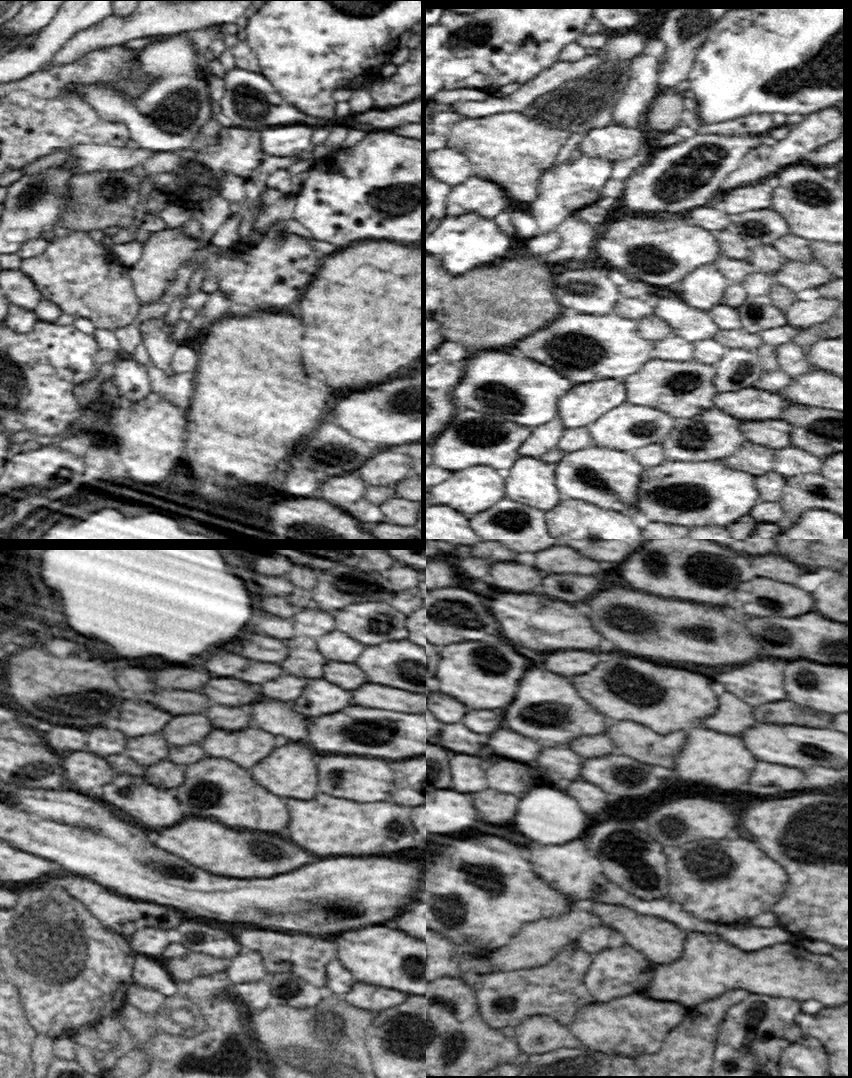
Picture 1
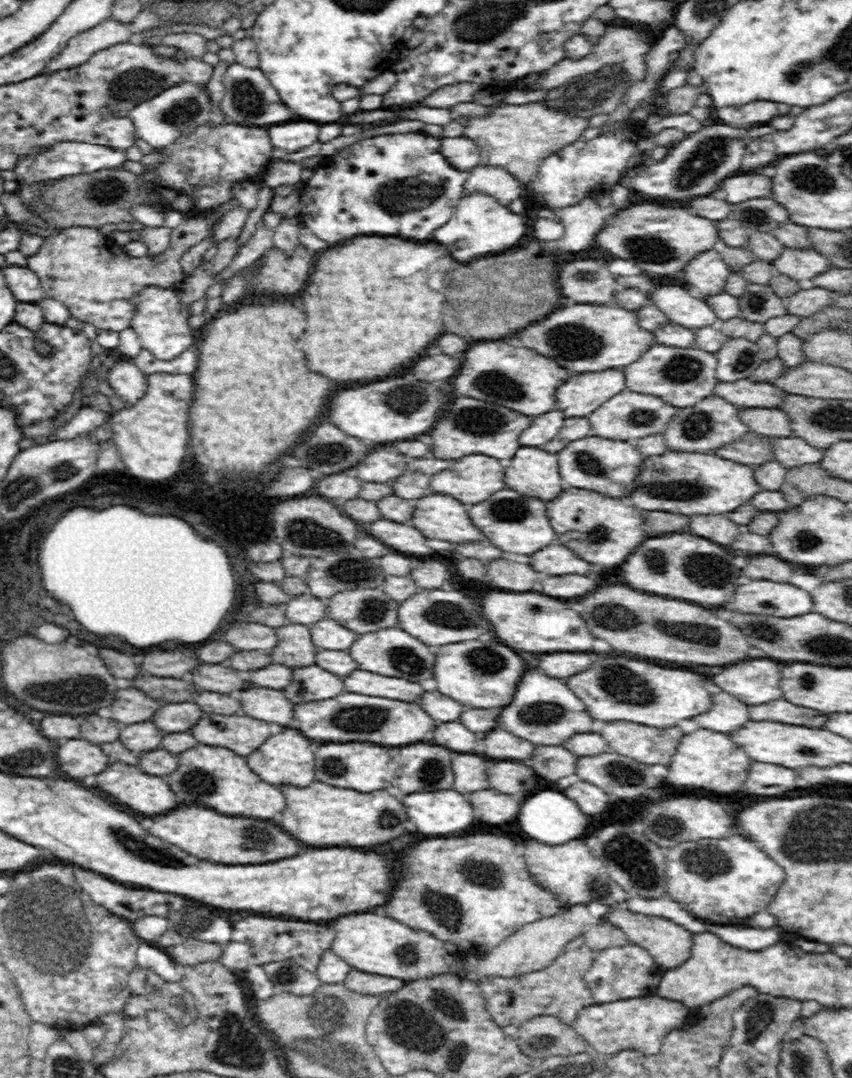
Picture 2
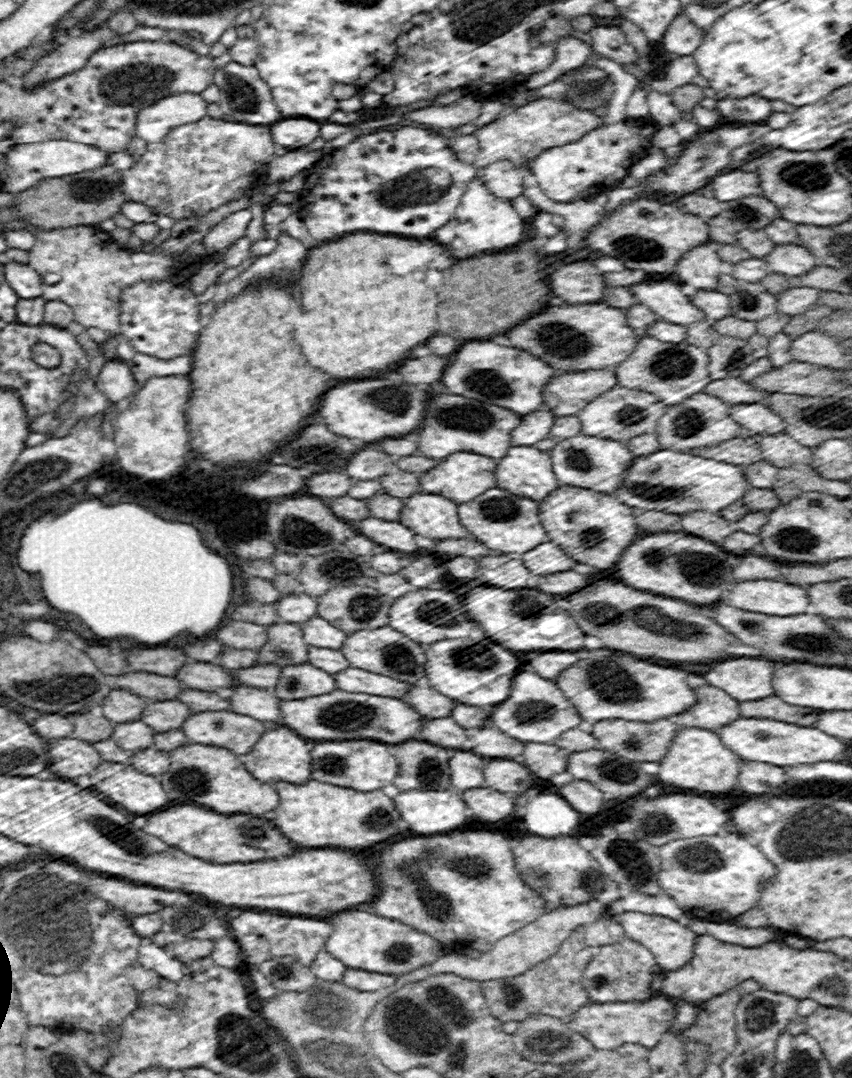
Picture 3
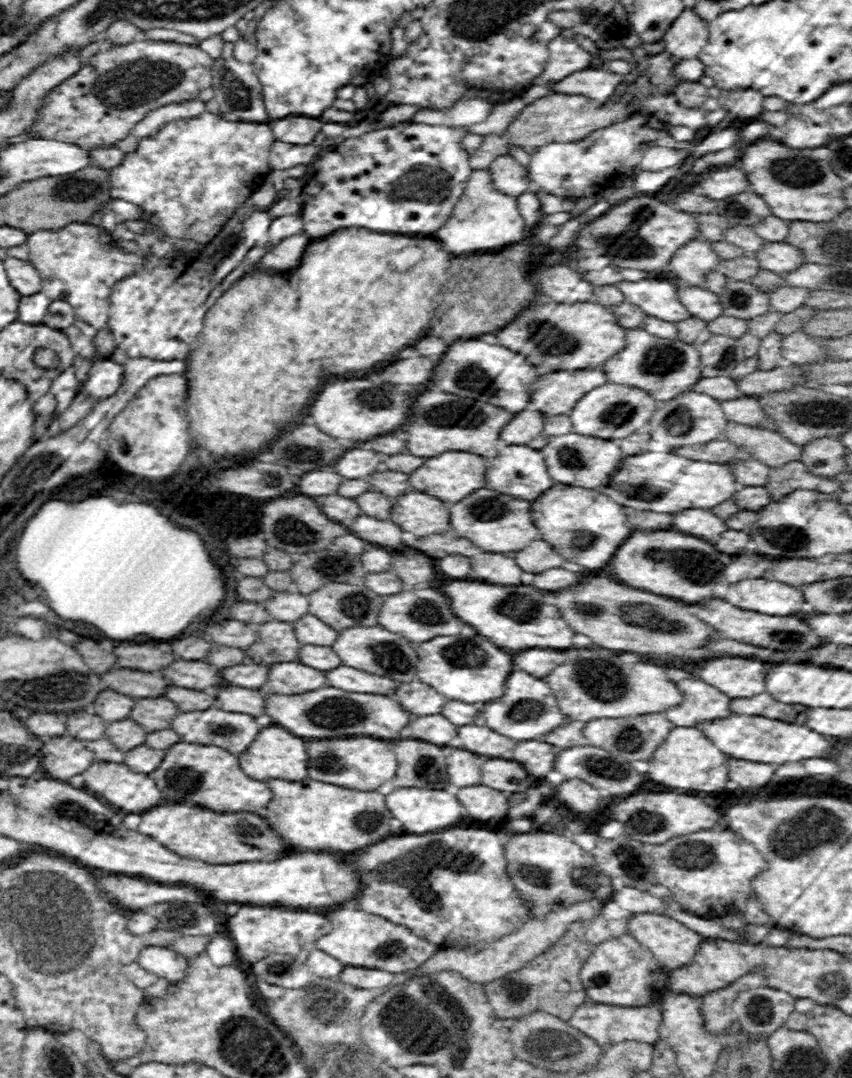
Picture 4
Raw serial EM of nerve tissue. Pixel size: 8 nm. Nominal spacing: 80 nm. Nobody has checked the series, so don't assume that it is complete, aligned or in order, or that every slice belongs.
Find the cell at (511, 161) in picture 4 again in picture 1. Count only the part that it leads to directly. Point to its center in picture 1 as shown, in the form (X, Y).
(480, 196)

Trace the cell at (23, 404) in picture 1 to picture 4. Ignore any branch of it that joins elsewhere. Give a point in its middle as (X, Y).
(10, 354)

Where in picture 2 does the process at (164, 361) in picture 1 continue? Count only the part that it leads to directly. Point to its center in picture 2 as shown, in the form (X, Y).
(162, 326)

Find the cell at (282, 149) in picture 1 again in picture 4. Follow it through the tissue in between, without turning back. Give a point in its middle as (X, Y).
(289, 131)

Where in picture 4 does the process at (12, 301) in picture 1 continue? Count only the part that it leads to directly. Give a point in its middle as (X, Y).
(25, 280)

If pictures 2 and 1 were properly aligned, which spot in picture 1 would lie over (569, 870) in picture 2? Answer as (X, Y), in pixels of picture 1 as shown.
(565, 868)

